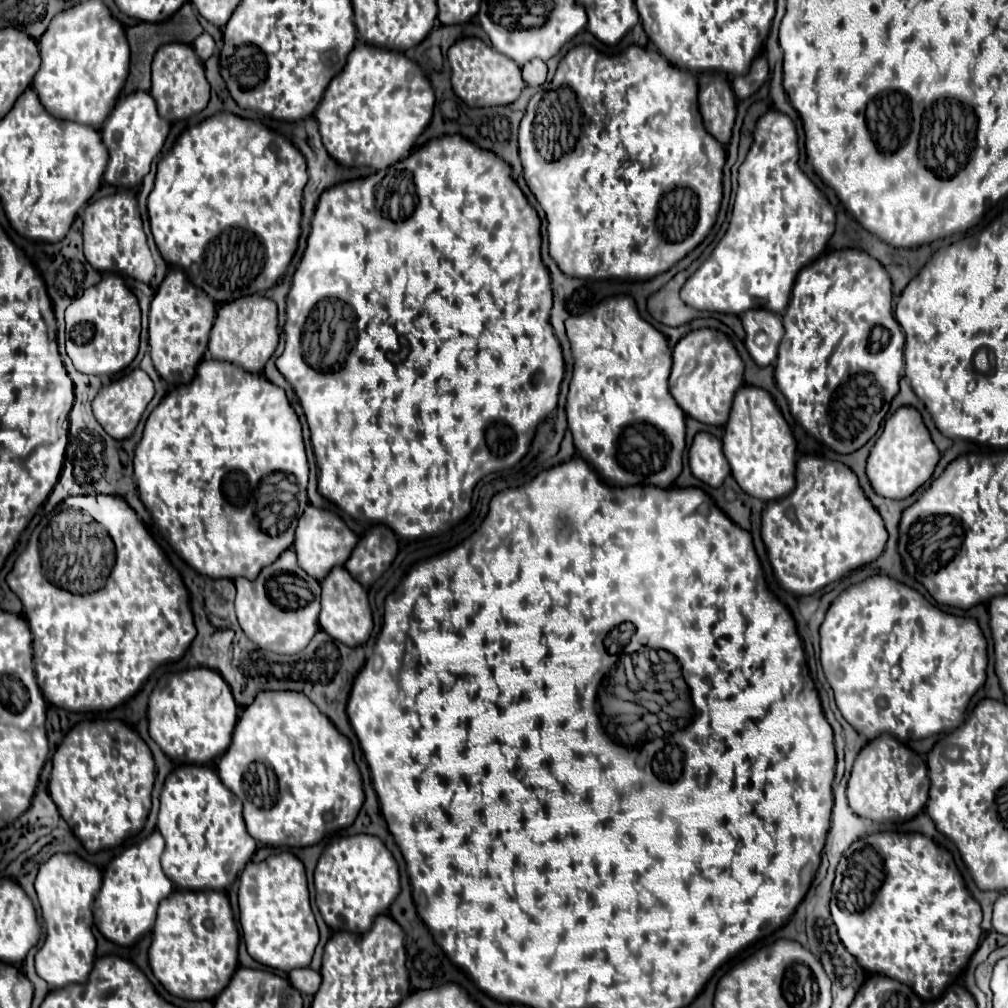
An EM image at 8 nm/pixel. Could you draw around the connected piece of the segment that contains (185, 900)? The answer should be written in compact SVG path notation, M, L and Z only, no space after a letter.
M177 889L159 903L149 947L149 965L171 995L189 1001L213 1001L239 967L237 949L239 931L225 893Z

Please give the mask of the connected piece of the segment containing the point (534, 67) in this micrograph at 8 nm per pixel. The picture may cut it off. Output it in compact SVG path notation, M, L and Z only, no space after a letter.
M533 59L523 65L523 81L531 87L539 87L547 79L547 65L541 59Z

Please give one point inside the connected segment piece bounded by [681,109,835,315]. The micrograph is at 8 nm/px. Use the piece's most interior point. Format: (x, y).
(781, 222)

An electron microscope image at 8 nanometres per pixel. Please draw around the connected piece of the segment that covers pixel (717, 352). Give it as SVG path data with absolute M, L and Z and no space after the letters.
M697 329L687 333L673 349L673 369L669 391L685 415L715 427L723 427L731 413L737 389L743 385L743 359L733 343L715 329Z

